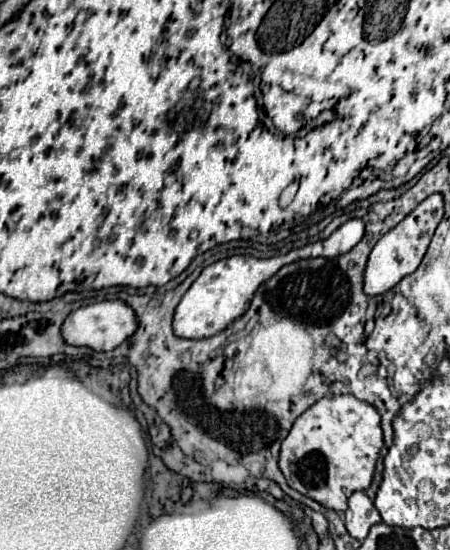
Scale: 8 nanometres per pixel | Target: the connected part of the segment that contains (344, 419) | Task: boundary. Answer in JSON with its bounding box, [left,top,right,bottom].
[279,395,383,513]

